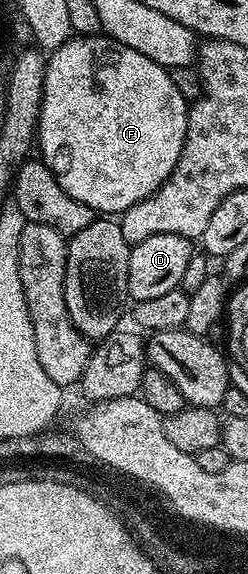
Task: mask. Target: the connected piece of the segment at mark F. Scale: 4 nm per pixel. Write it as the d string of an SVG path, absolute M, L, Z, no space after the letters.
M103 33L72 36L56 50L47 55L44 67L44 95L40 109L40 125L38 127L38 150L41 150L42 160L52 169L52 175L66 188L74 200L86 204L100 216L119 216L129 210L134 204L146 200L160 185L172 175L178 164L178 156L182 156L184 141L188 135L189 99L184 99L182 91L176 87L169 71L163 66L154 64L150 56L142 56L142 52L134 52L126 48L126 44L118 44Z

